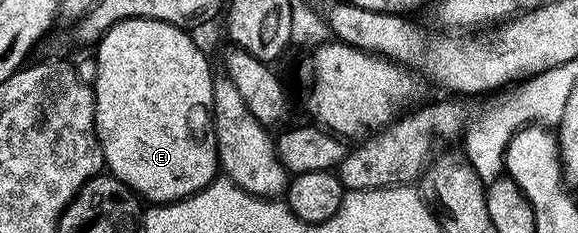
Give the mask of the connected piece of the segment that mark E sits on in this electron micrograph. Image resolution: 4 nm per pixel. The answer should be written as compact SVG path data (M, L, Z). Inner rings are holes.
M121 20L96 45L98 73L94 83L94 125L102 143L109 175L124 182L151 205L175 204L204 190L219 175L214 131L213 82L210 60L198 49L185 27L163 20Z

